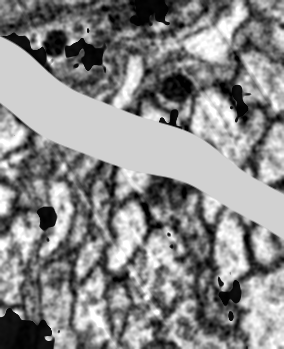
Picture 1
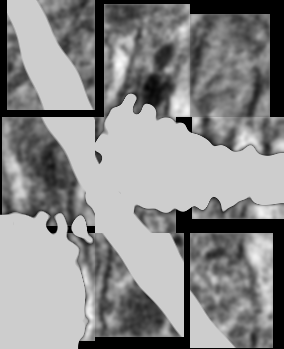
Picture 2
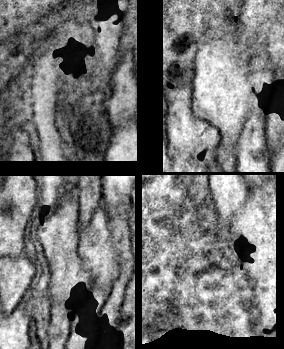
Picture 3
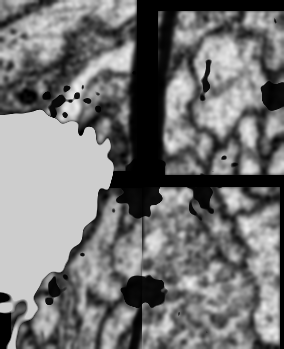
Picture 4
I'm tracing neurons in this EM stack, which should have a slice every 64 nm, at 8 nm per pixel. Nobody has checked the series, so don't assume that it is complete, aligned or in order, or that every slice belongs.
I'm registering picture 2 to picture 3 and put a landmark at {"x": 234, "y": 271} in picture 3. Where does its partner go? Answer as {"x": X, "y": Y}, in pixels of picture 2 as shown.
{"x": 237, "y": 259}

